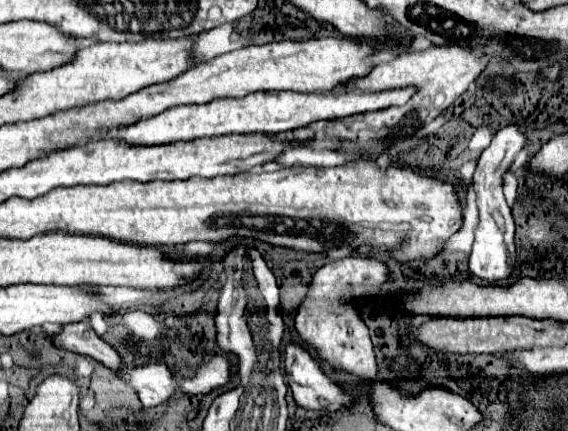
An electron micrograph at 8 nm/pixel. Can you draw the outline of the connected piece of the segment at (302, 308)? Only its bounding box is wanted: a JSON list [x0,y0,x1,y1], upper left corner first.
[295,257,387,377]

